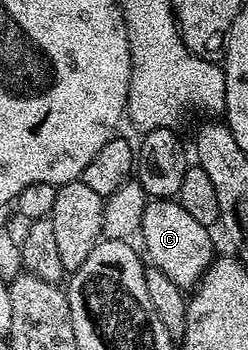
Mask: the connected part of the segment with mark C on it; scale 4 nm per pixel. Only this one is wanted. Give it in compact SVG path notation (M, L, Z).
M153 199L146 204L143 211L143 223L139 241L145 244L144 256L154 269L163 271L171 283L186 291L192 290L201 276L209 270L215 250L209 238L210 230L189 214L175 199Z

